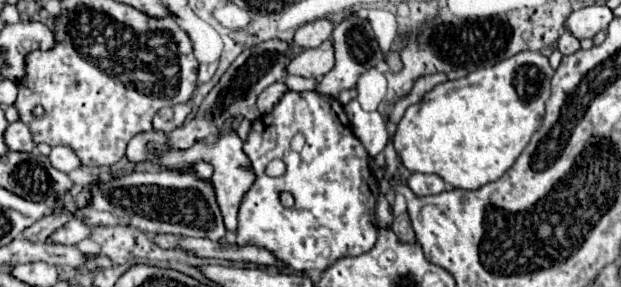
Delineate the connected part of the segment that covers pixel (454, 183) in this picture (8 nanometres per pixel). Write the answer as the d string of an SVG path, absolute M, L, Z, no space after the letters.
M518 52L490 68L470 72L458 80L446 80L432 88L420 104L412 104L394 134L394 148L410 172L438 174L452 188L476 190L498 180L522 154L532 134L540 128L544 102L550 98L554 70L542 52Z

